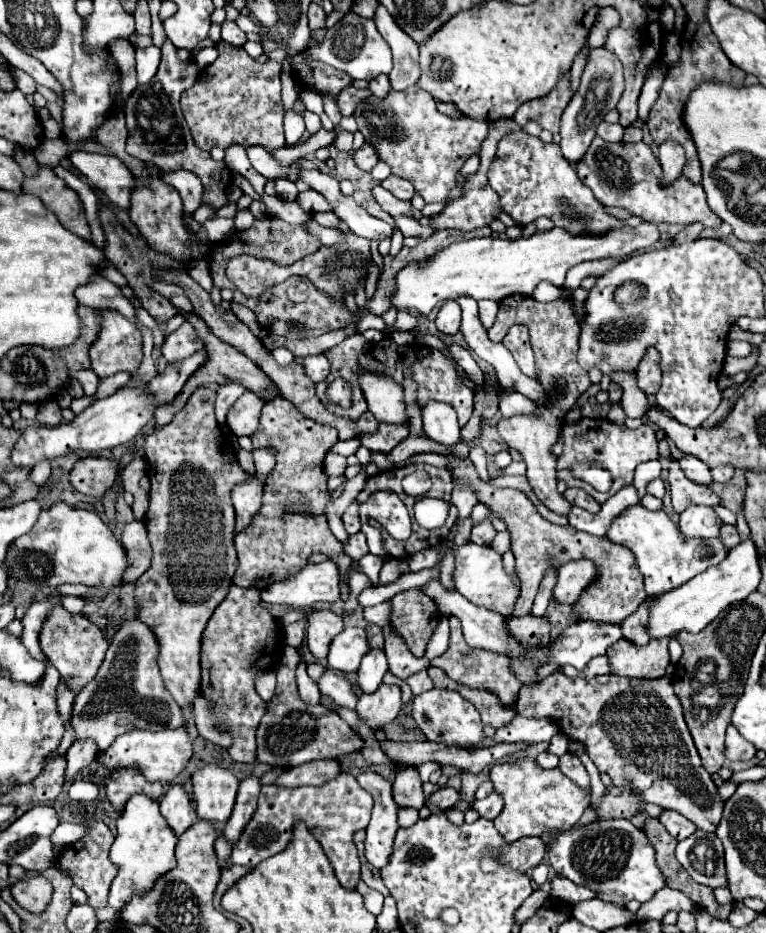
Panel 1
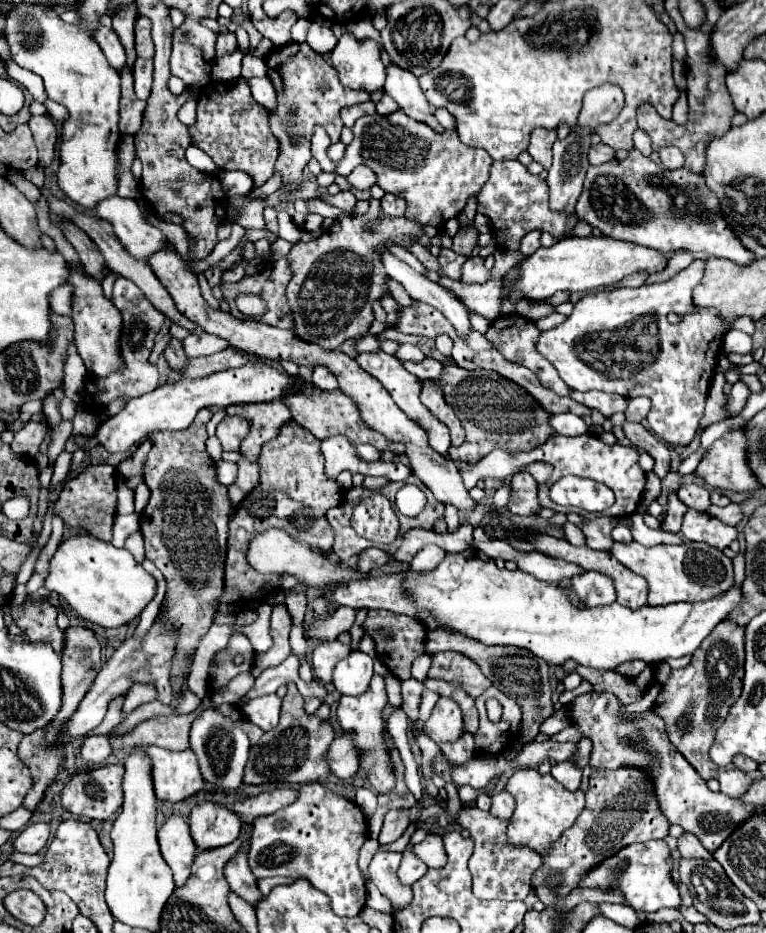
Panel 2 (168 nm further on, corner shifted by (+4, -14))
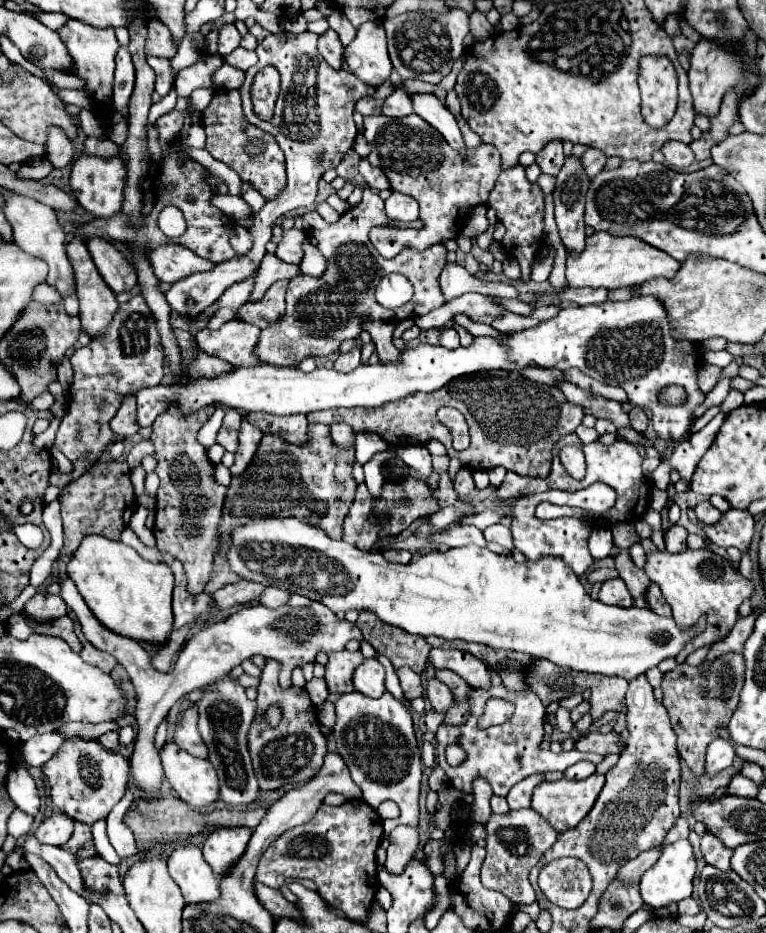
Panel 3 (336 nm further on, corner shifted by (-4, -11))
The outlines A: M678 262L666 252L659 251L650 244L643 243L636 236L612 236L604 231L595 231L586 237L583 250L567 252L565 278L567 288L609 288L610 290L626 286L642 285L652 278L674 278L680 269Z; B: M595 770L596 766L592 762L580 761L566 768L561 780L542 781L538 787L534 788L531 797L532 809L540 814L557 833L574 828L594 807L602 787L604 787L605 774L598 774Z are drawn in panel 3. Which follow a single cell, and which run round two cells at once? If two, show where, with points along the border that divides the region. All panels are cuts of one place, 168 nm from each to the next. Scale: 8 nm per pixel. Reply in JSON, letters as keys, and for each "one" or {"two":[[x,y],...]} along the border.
{"A":"one","B":{"two":[[595,771],[579,780],[563,778]]}}

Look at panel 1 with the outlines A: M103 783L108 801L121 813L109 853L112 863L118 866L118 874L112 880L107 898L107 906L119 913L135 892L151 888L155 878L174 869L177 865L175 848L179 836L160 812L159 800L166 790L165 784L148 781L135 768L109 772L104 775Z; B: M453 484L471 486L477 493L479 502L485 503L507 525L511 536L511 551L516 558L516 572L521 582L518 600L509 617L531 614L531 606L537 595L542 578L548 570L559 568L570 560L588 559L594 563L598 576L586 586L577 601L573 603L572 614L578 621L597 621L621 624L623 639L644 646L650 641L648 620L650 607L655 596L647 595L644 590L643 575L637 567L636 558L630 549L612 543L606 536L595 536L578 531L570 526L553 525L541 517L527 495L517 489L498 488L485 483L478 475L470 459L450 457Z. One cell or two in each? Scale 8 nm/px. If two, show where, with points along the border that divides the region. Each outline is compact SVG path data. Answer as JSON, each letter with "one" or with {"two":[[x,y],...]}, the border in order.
{"A":{"two":[[158,800],[150,798],[146,794],[136,793],[125,803],[121,812]]},"B":{"two":[[647,595],[637,608],[620,623]]}}

